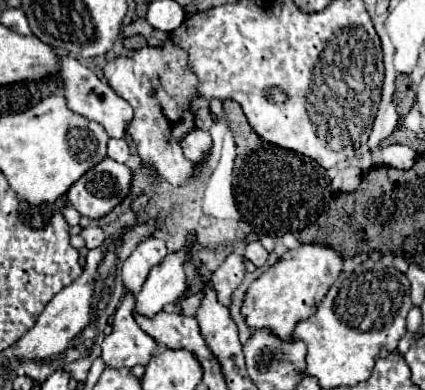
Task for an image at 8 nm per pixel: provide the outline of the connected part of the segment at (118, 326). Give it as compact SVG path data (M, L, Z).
M127 292L113 318L115 332L103 340L103 362L109 368L133 368L147 364L155 348L155 340L147 336L133 318L133 294Z

